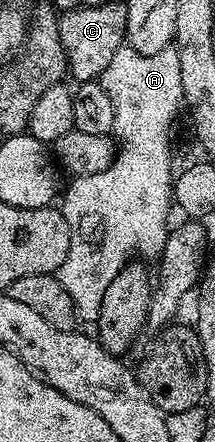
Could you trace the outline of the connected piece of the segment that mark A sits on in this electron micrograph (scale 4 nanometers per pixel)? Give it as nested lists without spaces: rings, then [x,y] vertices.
[[[131,46],[120,47],[109,61],[109,69],[101,76],[101,84],[109,100],[113,101],[116,120],[135,119],[127,131],[127,140],[121,143],[112,160],[102,171],[72,178],[71,184],[61,195],[61,210],[69,225],[69,253],[60,265],[57,278],[65,285],[65,293],[73,297],[75,314],[80,320],[98,320],[101,297],[109,289],[109,281],[121,273],[123,266],[136,251],[143,261],[158,260],[169,234],[167,214],[173,211],[173,170],[171,171],[171,147],[167,144],[167,130],[179,103],[184,102],[181,89],[181,65],[173,49],[158,51],[152,55],[137,53]]]

